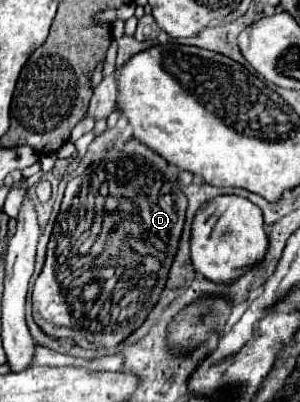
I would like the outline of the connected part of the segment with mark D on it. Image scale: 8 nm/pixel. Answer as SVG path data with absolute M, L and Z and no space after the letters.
M130 138L124 142L122 148L112 148L108 150L100 162L92 164L90 168L86 168L80 176L72 178L64 190L64 200L62 200L62 208L60 214L56 216L54 222L54 230L46 248L46 260L42 266L42 272L38 274L36 282L34 282L34 290L32 290L32 318L34 322L40 326L42 332L46 334L54 334L56 328L68 328L74 330L78 334L82 334L92 346L96 348L116 348L120 342L124 342L134 330L138 330L144 320L148 318L148 314L152 312L152 308L156 306L156 302L160 300L160 294L166 286L168 280L168 272L170 266L174 262L174 256L178 252L178 242L184 230L184 222L186 222L186 208L188 208L188 198L180 188L180 180L178 180L178 168L170 166L160 154L156 154L154 150L150 150L148 146L144 146L142 142L138 142L136 138Z

